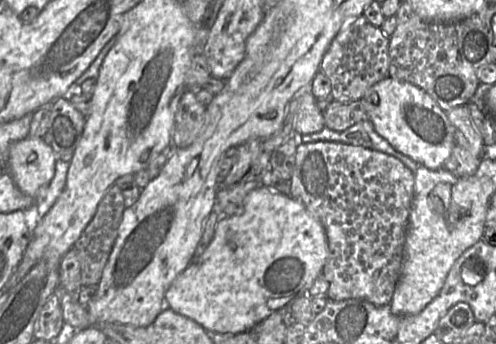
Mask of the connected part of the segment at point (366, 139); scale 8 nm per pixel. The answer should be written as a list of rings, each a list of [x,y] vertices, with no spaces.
[[[370,120],[357,122],[344,131],[336,131],[324,127],[319,132],[306,135],[295,135],[294,138],[297,138],[299,144],[315,141],[332,141],[354,146],[363,146],[394,156],[413,173],[415,173],[419,167],[416,161],[395,150],[387,140],[381,137],[376,132]]]

